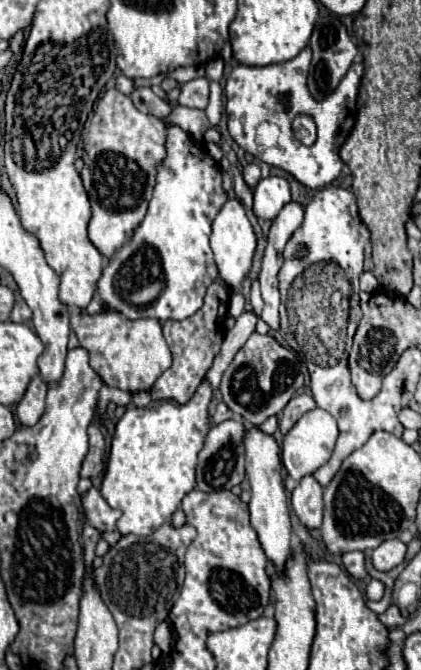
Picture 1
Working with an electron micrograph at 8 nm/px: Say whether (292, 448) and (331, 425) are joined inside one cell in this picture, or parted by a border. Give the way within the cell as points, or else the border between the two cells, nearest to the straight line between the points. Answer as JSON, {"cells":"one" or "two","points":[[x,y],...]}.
{"cells":"one","points":[[312,444]]}

